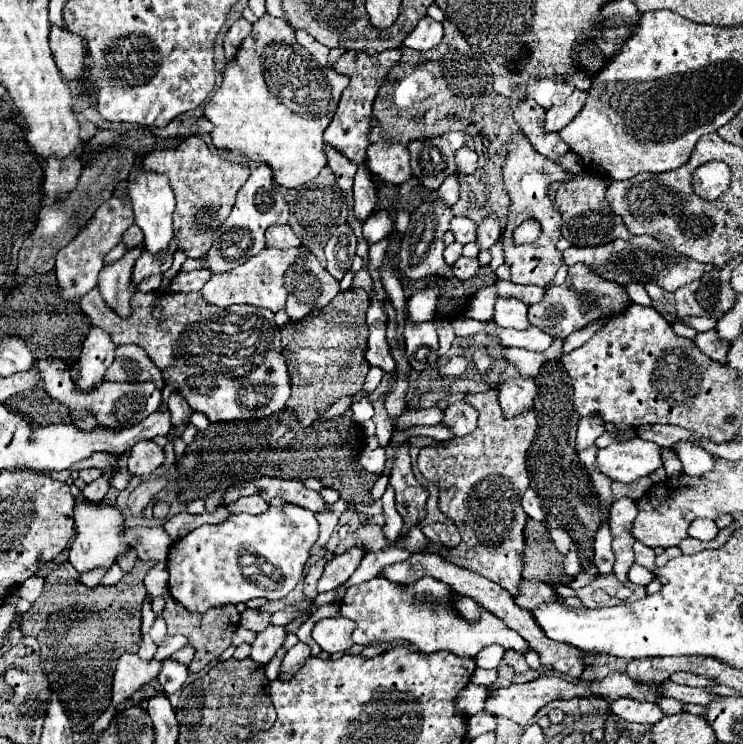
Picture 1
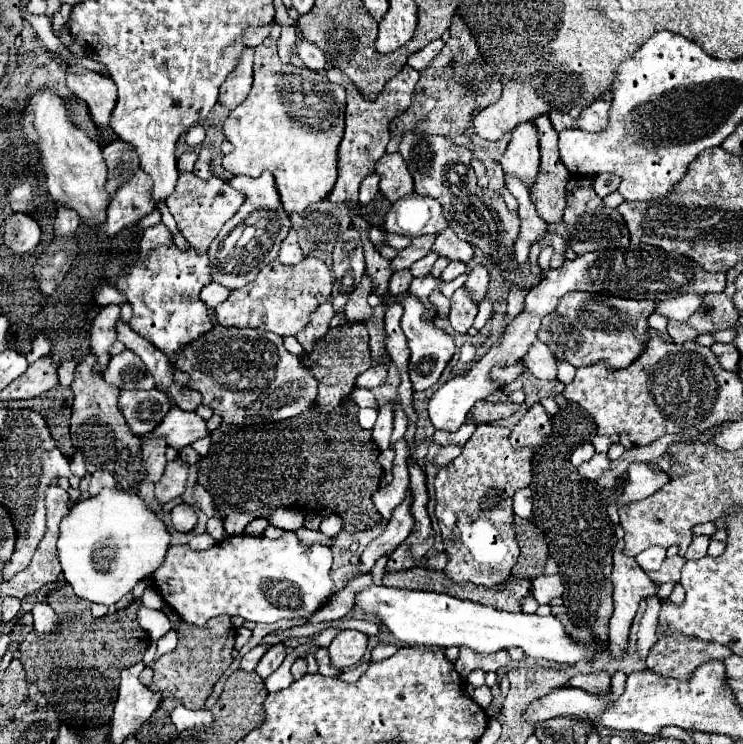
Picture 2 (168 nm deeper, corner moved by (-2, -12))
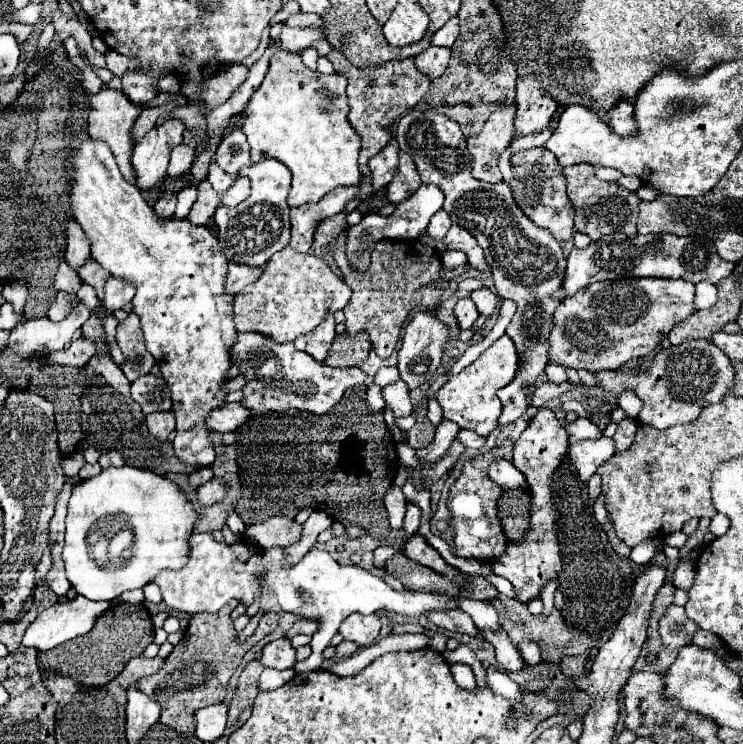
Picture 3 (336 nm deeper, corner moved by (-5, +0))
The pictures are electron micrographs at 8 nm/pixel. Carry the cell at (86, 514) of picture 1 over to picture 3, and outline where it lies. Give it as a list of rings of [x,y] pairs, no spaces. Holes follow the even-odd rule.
[[[109,466],[97,476],[73,486],[67,512],[67,534],[63,562],[67,580],[77,594],[89,600],[115,600],[125,590],[151,584],[161,570],[181,570],[189,560],[189,536],[193,534],[199,514],[187,494],[169,478],[157,476],[135,466]]]

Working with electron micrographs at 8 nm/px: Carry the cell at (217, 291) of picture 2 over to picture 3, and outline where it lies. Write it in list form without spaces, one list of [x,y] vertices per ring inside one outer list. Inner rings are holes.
[[[229,264],[229,278],[227,278],[227,288],[229,292],[239,292],[247,284],[255,282],[263,274],[265,266],[245,266],[245,264]]]

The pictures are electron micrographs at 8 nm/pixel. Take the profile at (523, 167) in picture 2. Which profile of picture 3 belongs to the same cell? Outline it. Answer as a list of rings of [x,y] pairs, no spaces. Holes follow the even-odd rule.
[[[523,76],[517,80],[517,116],[515,128],[521,136],[543,130],[553,112],[557,110],[557,102],[543,90],[541,82],[531,76]]]

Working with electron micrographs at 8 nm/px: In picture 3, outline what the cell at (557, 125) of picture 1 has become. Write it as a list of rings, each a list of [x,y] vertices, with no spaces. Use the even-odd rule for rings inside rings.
[[[621,100],[621,104],[617,104],[617,108],[613,108],[613,112],[609,112],[611,118],[611,126],[613,132],[617,136],[637,136],[637,124],[635,124],[635,114],[633,114],[633,104],[627,100]]]

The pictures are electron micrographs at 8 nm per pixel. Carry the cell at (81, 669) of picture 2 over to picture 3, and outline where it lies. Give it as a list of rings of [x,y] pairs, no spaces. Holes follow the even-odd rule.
[[[117,604],[111,606],[109,612],[101,616],[101,620],[97,620],[89,636],[81,636],[77,640],[71,640],[69,644],[61,644],[53,648],[53,652],[41,652],[39,662],[43,664],[43,668],[53,668],[55,672],[61,672],[61,676],[73,676],[73,680],[77,680],[79,684],[103,686],[125,668],[125,662],[129,658],[141,656],[151,642],[153,622],[149,612],[143,606]]]

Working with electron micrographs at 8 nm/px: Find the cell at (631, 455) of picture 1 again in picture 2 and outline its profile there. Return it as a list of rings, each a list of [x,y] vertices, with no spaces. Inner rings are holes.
[[[594,454],[588,462],[578,466],[578,470],[588,480],[598,480],[600,476],[604,476],[610,470],[610,464],[612,464],[612,460],[608,458],[608,454]]]

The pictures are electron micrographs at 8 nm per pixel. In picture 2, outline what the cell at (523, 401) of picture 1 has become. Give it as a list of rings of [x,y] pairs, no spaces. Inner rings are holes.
[[[532,404],[524,412],[524,416],[514,424],[510,432],[512,446],[532,446],[538,448],[544,436],[550,434],[550,416],[542,404]]]

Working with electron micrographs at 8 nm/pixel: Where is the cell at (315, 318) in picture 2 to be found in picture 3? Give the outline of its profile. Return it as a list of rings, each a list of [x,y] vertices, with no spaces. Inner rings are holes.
[[[329,316],[329,320],[325,320],[325,324],[321,324],[317,330],[309,332],[307,338],[307,354],[311,354],[317,362],[323,362],[327,358],[327,352],[333,344],[335,338],[335,322],[333,316]]]

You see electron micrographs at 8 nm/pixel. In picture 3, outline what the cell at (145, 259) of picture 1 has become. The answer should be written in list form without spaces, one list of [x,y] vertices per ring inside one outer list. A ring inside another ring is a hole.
[[[163,194],[157,202],[155,202],[155,212],[159,218],[171,218],[175,212],[175,202],[177,202],[177,194]]]

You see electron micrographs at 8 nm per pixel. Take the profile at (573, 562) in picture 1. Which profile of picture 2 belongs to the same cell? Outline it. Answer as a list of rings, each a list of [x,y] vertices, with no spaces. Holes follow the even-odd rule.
[[[560,574],[554,576],[540,576],[532,580],[532,594],[538,600],[538,604],[550,604],[552,598],[564,594],[564,582]]]

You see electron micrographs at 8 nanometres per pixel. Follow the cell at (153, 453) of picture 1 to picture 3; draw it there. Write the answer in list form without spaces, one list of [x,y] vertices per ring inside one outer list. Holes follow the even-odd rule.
[[[153,412],[147,416],[147,428],[149,432],[159,440],[165,442],[169,434],[175,430],[175,416],[173,412]]]

